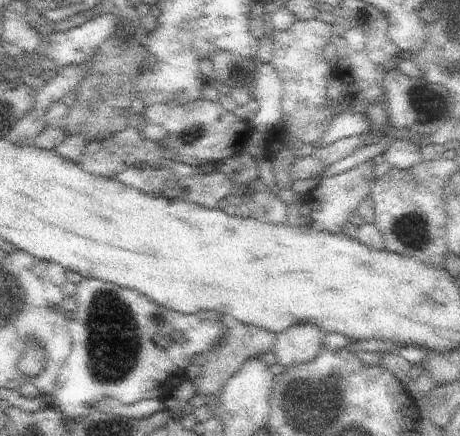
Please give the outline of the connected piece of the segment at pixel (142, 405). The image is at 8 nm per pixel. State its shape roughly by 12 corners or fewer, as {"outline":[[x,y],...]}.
{"outline":[[101,398],[95,410],[127,420],[141,420],[163,412],[161,400],[121,404]]}

